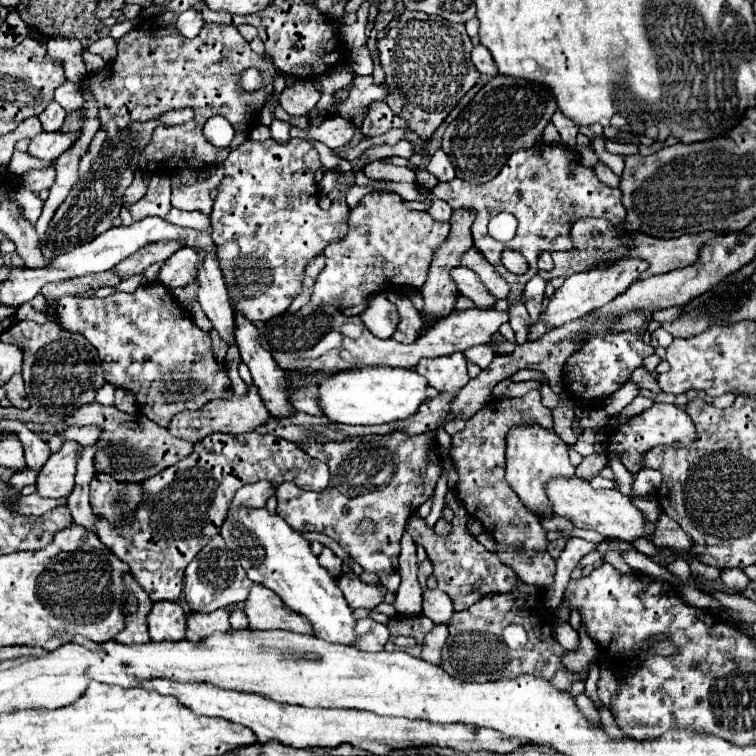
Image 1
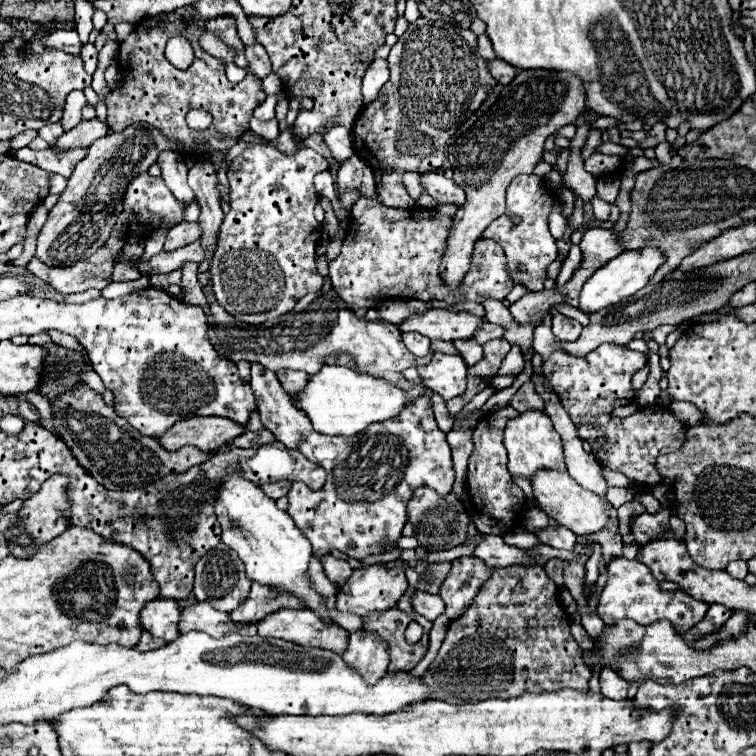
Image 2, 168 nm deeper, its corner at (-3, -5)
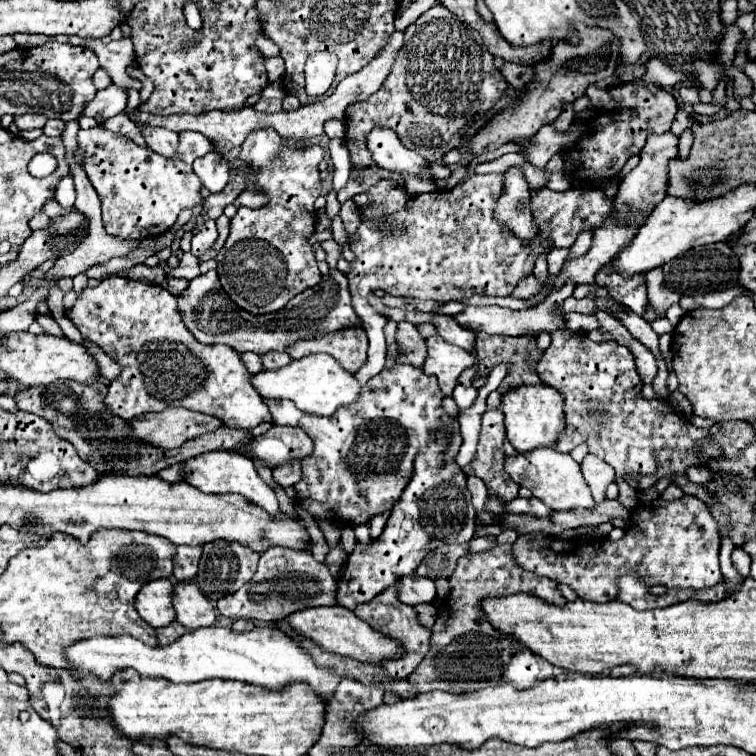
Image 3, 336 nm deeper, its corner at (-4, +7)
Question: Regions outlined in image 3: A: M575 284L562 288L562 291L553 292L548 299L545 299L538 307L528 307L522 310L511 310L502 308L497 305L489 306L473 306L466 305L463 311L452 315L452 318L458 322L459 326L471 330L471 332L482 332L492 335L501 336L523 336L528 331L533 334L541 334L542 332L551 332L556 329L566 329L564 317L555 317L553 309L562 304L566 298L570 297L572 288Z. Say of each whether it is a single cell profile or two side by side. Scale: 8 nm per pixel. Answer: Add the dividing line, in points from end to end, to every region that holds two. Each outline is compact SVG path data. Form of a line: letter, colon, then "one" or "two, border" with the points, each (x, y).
A: one

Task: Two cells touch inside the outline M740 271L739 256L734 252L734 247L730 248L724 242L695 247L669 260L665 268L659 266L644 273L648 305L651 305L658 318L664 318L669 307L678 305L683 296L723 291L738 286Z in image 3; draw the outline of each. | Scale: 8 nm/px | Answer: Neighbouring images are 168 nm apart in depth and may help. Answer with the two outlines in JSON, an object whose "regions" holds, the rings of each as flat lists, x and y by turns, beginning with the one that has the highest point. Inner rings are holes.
{"regions":[[[724,242,695,247,691,251,676,256,675,259,669,260,663,268,666,287,678,292,681,297,723,291,738,286,740,271,738,253,734,252,734,247,730,248]],[[663,267,648,270,644,273,644,278,648,292,648,305,651,305,658,318,664,318,669,307,678,305,681,295,666,287]]]}

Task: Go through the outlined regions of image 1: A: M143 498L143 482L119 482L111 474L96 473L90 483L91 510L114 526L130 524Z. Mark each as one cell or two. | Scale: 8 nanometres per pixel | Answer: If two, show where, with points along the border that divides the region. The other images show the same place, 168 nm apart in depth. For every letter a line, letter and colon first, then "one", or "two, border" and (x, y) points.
A: one

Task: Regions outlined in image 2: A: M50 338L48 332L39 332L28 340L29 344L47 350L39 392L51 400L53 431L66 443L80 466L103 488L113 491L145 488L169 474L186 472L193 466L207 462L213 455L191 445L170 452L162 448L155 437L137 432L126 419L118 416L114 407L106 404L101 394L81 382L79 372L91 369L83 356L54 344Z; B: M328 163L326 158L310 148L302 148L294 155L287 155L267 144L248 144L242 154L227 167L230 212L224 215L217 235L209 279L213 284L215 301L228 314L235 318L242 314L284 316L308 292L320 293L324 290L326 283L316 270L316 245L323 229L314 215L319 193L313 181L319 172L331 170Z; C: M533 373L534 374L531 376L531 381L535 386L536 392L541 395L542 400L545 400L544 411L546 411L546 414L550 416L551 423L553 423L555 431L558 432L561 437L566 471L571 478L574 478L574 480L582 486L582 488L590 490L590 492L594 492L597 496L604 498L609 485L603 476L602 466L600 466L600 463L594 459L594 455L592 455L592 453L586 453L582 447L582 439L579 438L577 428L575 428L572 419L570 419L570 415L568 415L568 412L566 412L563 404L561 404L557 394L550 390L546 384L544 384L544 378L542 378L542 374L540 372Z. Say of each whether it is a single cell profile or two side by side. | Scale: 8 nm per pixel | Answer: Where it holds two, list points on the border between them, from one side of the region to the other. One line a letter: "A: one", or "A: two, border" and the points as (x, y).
A: two, border (81, 382), (76, 383), (61, 394), (52, 404)
B: one
C: one

